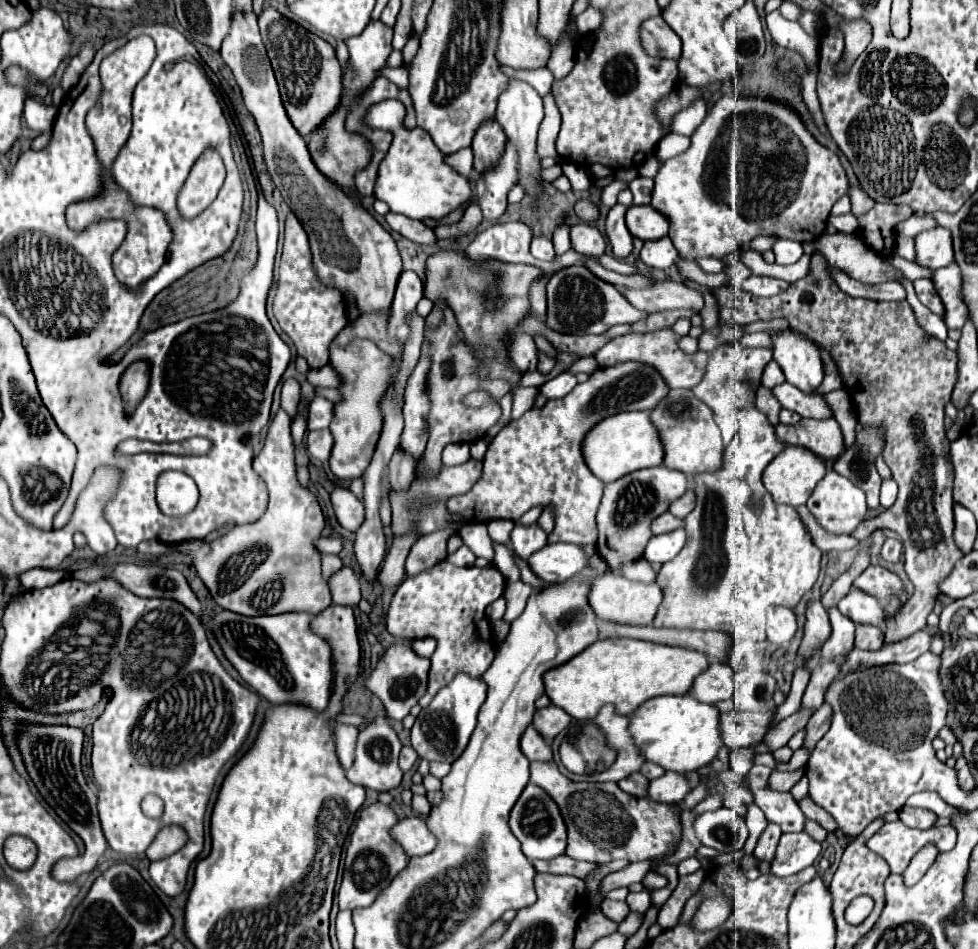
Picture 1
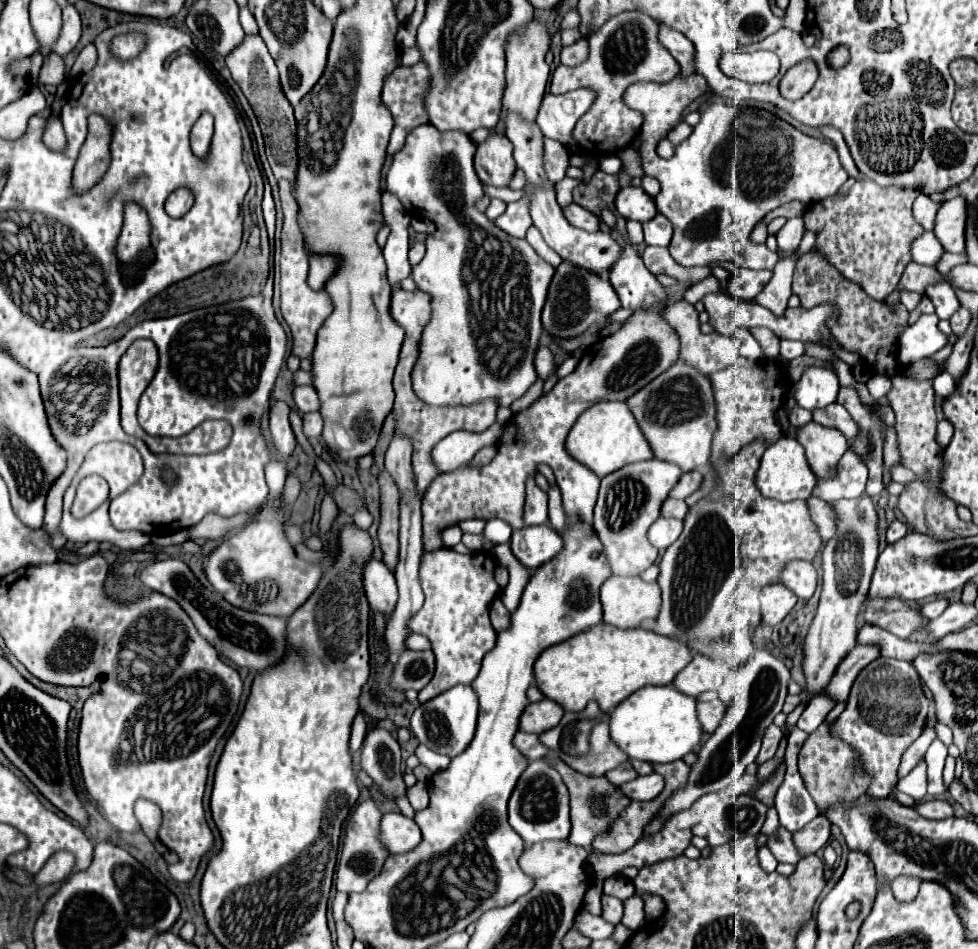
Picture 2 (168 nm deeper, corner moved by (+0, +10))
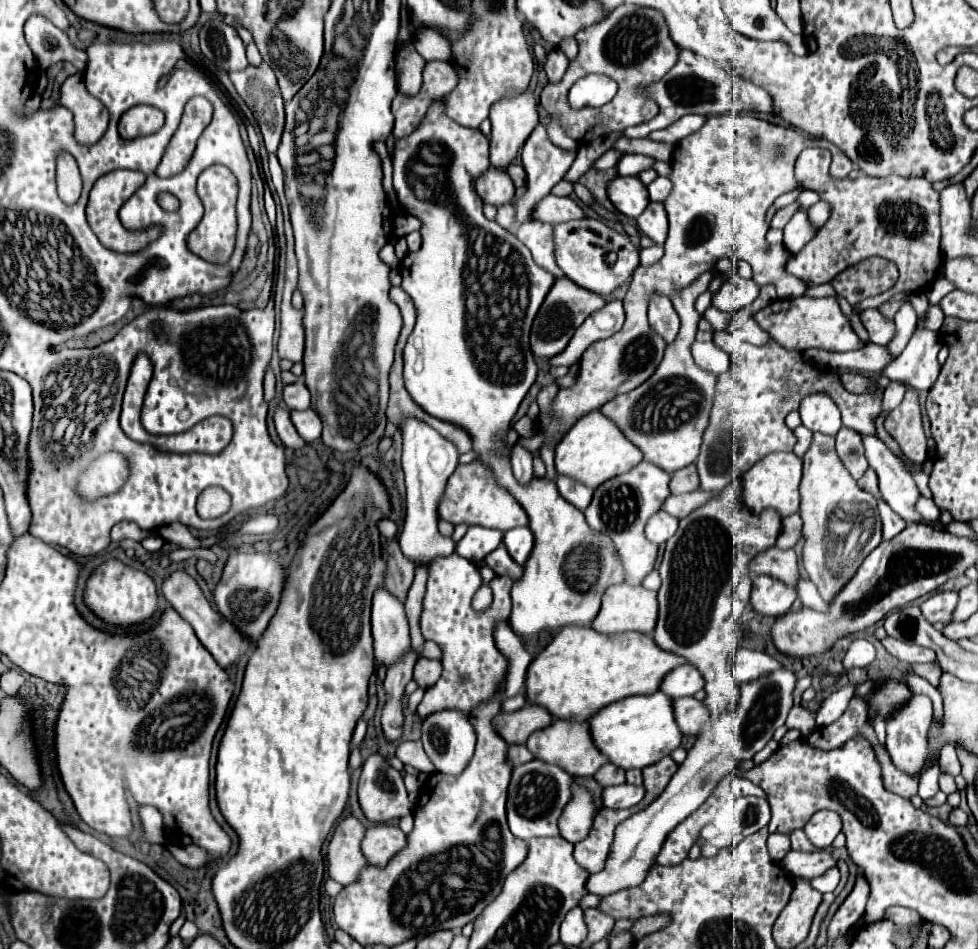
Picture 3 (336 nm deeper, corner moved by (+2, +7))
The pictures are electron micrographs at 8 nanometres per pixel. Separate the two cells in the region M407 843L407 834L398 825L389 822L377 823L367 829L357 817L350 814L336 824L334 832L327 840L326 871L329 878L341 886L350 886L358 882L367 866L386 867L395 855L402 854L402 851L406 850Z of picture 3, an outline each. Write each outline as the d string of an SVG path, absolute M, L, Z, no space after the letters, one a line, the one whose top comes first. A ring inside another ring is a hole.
M353 815L341 819L325 845L326 871L329 878L341 886L358 882L362 871L369 866L363 855L362 841L367 827Z
M377 823L367 829L362 851L369 866L386 867L395 855L406 850L407 843L407 834L398 825Z

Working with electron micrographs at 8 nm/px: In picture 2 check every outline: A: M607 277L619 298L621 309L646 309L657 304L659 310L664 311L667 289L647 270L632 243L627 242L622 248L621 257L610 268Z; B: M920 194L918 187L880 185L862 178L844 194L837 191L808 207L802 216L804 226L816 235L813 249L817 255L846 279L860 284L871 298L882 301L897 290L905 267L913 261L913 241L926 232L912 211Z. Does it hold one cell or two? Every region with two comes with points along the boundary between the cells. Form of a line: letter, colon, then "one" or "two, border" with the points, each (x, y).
A: one
B: one

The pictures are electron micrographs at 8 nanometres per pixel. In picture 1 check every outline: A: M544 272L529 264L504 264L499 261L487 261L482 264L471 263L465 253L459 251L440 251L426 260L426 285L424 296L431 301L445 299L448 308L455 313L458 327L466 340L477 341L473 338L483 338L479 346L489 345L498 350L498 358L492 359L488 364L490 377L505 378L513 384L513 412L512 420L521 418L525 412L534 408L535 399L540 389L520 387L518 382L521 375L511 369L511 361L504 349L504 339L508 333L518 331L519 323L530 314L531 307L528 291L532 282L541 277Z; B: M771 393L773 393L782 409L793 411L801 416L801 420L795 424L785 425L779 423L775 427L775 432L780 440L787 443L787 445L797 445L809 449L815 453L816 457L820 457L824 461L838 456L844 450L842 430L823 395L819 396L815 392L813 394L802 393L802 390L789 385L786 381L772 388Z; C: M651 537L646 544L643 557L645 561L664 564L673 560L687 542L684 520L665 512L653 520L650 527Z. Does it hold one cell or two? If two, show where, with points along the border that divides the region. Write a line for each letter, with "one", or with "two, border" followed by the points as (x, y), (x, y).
A: one
B: two, border (801, 417), (817, 418), (833, 417)
C: two, border (683, 527), (667, 531), (651, 535)

